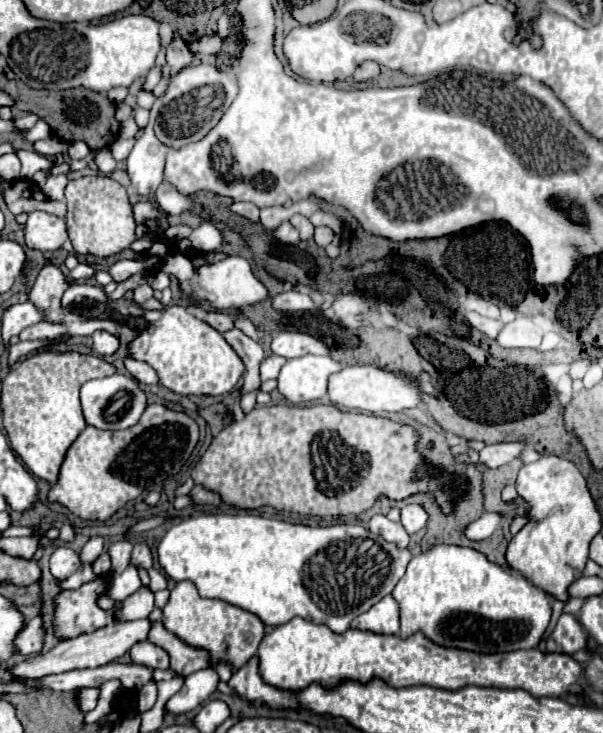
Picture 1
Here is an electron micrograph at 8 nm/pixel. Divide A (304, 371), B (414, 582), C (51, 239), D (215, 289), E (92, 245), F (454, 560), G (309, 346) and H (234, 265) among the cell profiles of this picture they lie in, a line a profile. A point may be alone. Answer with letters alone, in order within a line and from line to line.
A
B F
C
D H
E
G

